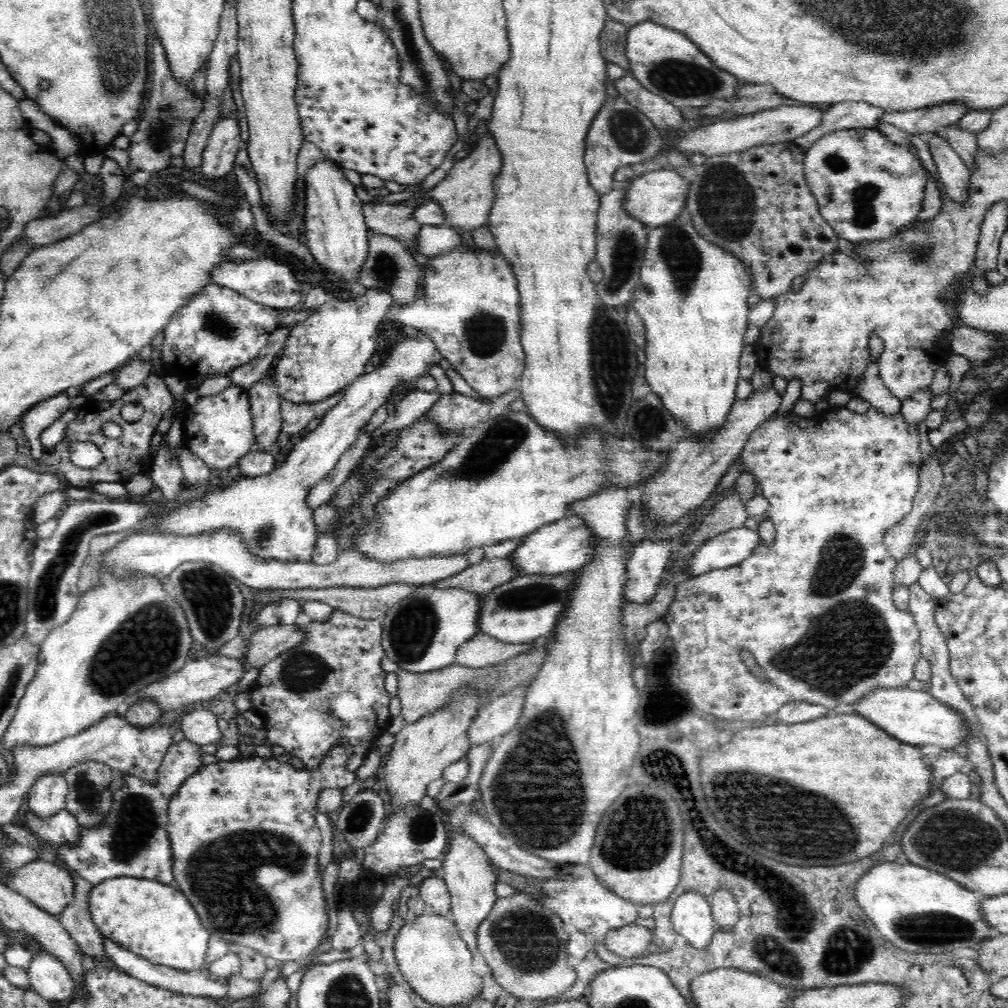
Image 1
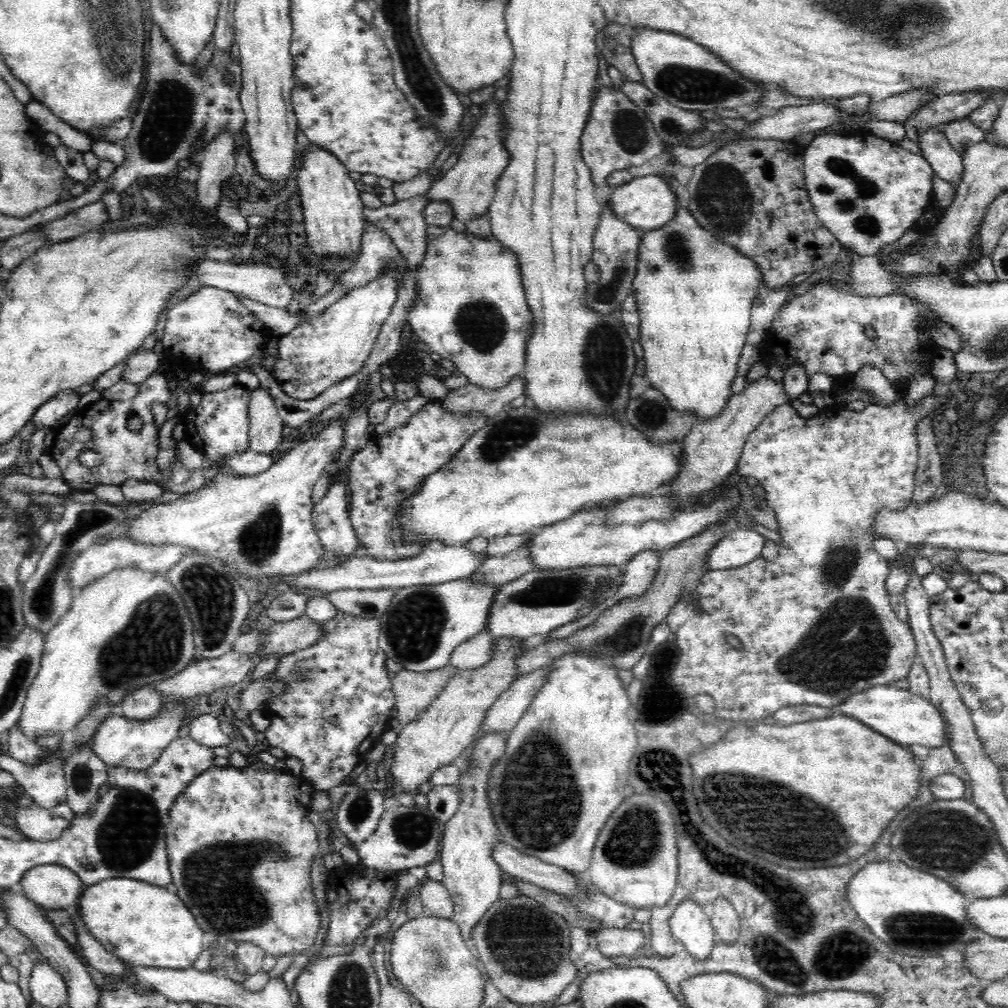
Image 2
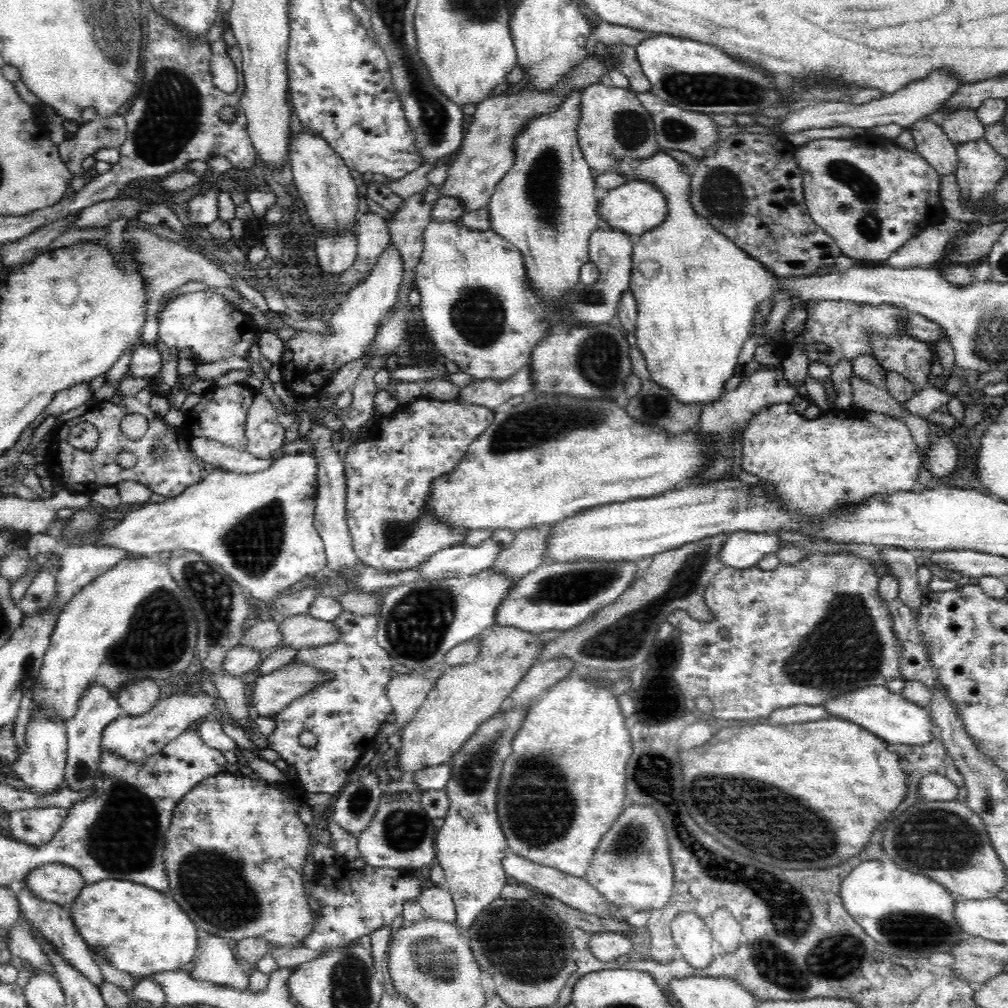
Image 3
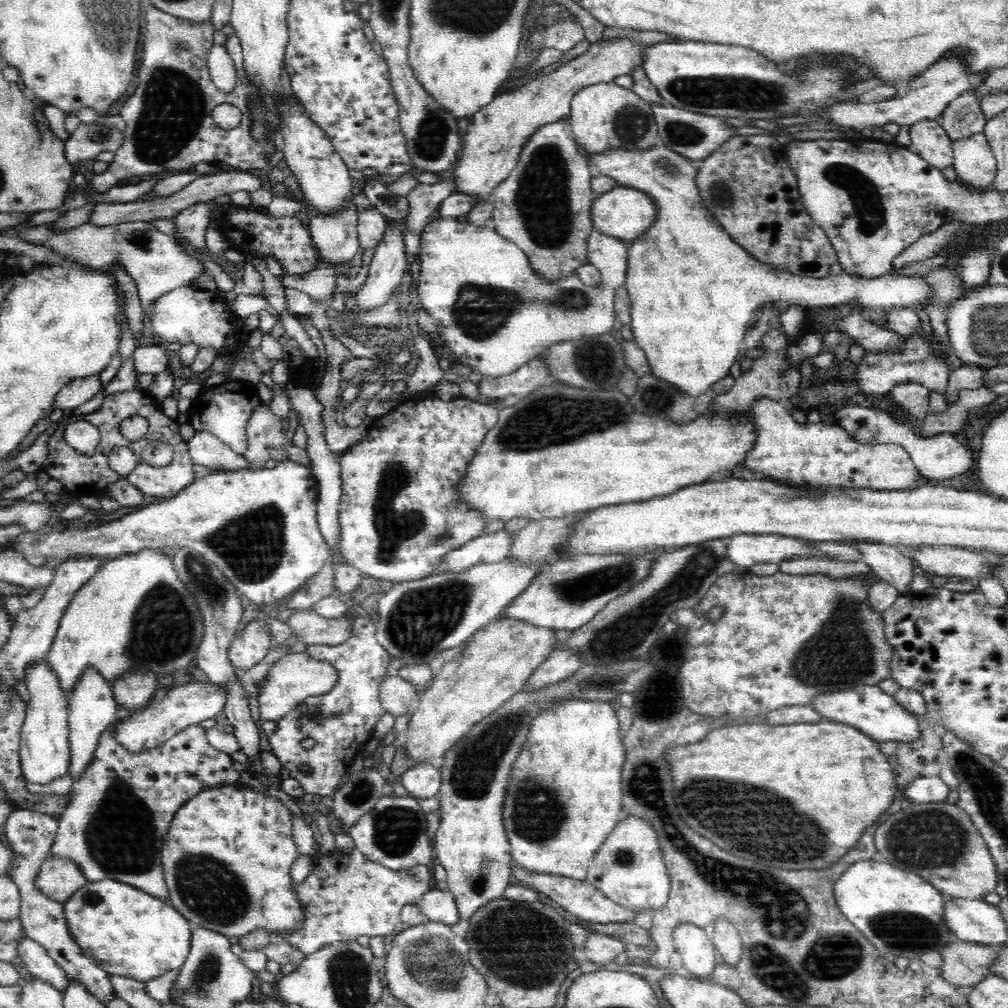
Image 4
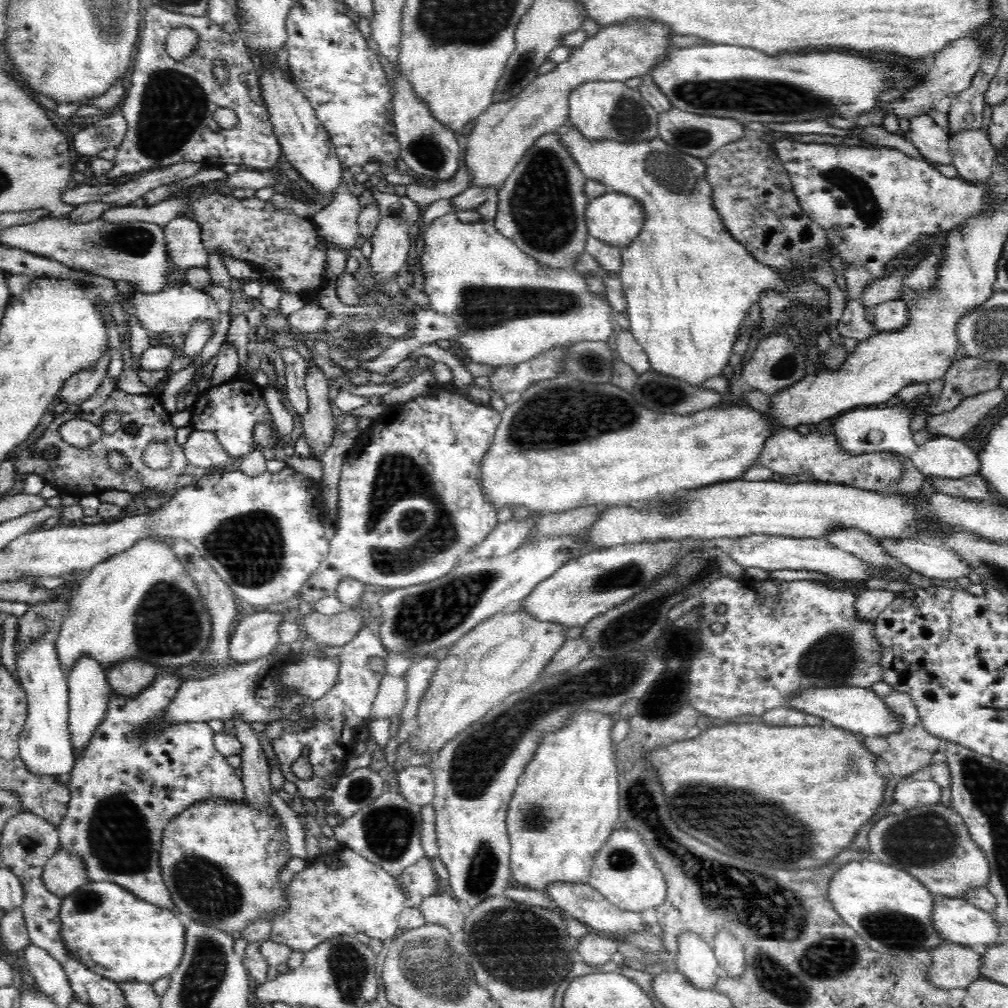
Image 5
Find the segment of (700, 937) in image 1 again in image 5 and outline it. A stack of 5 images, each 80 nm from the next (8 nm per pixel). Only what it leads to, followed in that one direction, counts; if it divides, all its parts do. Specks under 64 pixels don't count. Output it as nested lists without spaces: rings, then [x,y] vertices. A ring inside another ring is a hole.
[[[686,932],[684,940],[676,942],[675,960],[678,971],[697,990],[712,990],[720,978],[721,969],[710,942]]]

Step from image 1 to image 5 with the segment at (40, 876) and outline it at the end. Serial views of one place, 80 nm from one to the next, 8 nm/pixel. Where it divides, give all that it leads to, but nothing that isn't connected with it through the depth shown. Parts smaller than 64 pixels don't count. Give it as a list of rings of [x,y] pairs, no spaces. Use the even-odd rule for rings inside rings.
[[[66,847],[59,848],[48,860],[46,866],[44,866],[42,878],[49,892],[60,897],[66,897],[68,894],[74,893],[80,885],[86,884],[90,880],[86,862]]]

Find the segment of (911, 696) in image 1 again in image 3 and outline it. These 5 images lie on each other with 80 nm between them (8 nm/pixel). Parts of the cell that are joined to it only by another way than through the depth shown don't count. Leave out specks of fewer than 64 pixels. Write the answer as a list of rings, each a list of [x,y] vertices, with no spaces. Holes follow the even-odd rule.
[[[885,685],[858,688],[854,692],[842,693],[838,697],[830,697],[821,702],[829,716],[848,720],[865,731],[872,732],[880,740],[888,744],[926,745],[936,738],[932,733],[928,710],[910,700],[901,693],[891,692]]]

